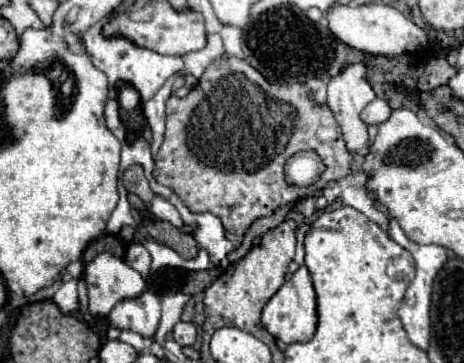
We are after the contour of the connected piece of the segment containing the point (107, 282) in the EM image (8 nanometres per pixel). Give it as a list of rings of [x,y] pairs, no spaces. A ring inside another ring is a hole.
[[[100,253],[84,265],[84,281],[88,283],[88,309],[92,315],[108,315],[118,301],[138,297],[146,287],[138,271],[110,253]]]

